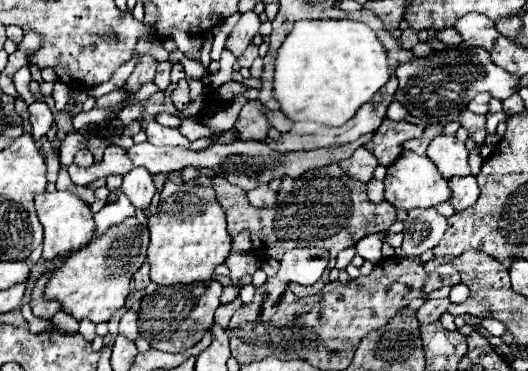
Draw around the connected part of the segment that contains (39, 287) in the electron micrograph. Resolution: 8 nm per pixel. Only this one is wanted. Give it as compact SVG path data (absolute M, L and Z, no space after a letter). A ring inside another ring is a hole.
M54 270L42 274L42 276L38 278L34 290L32 290L32 302L30 302L30 306L32 306L34 316L38 316L38 318L52 318L52 316L60 310L60 302L48 300L48 298L44 296L44 288L46 288L46 282L50 280L52 272L54 272Z

